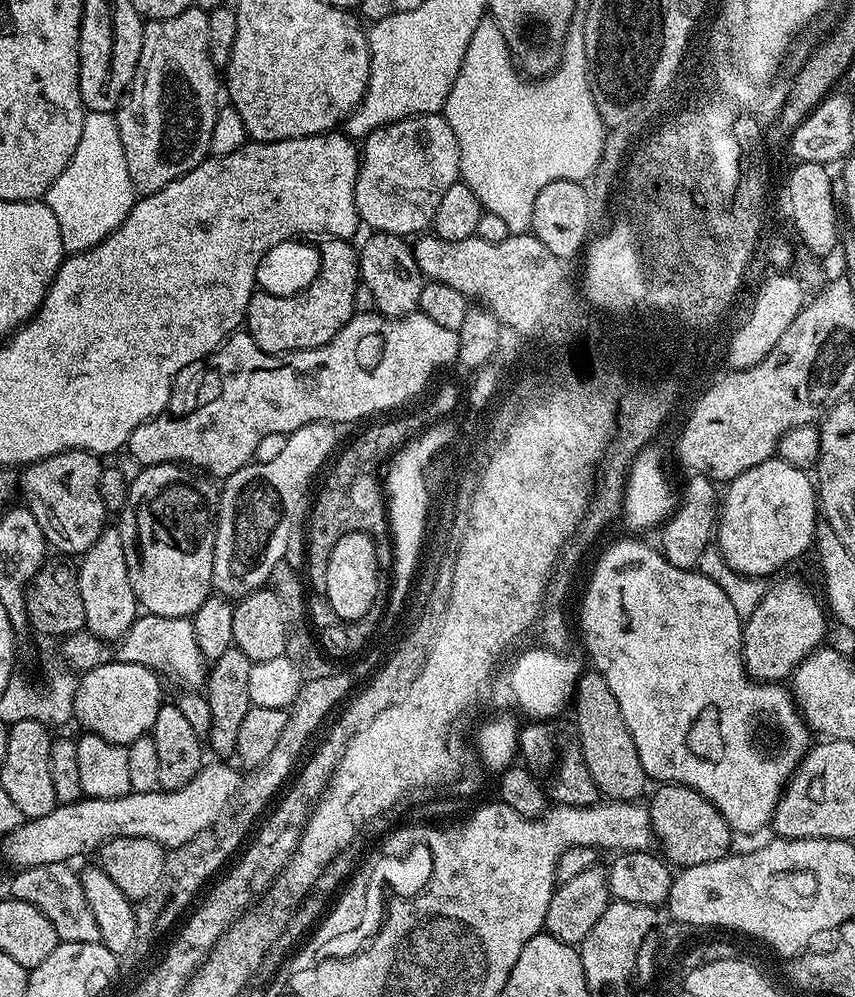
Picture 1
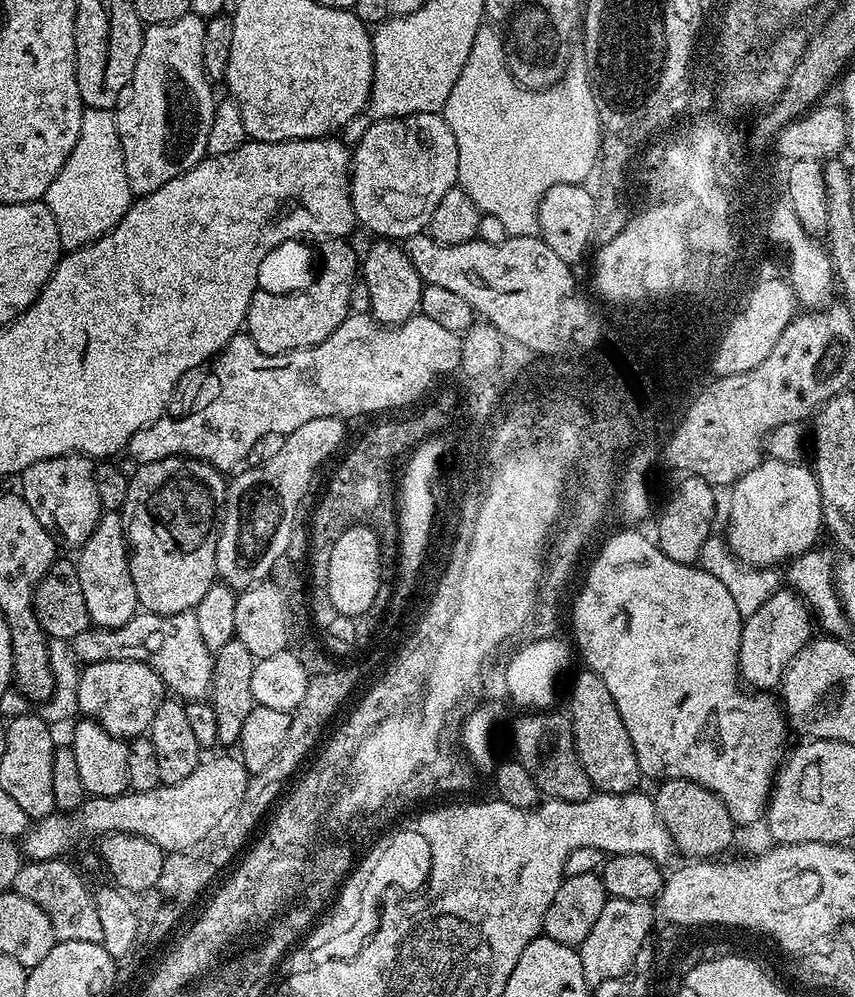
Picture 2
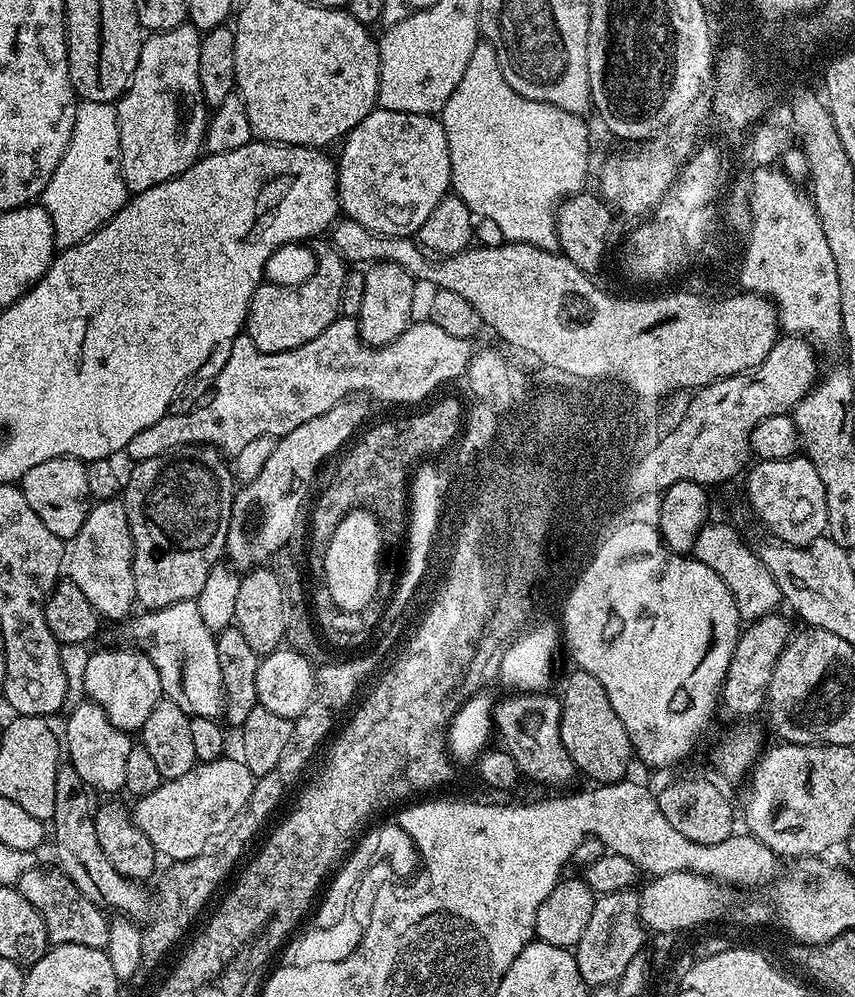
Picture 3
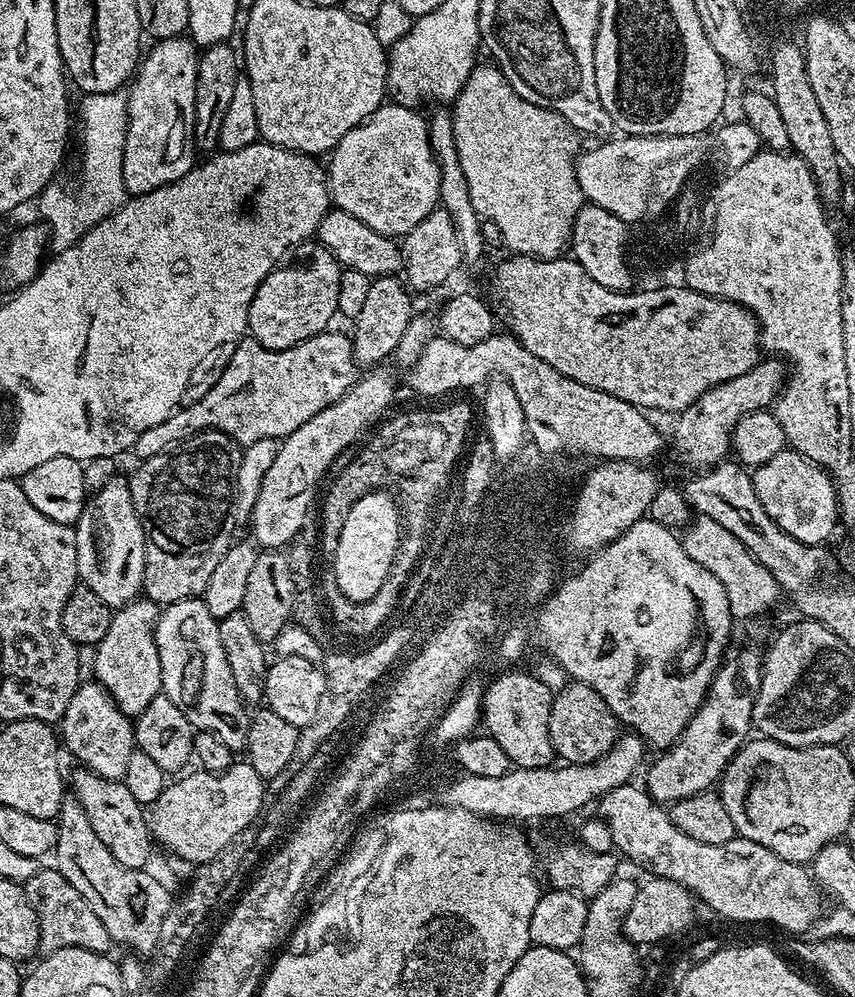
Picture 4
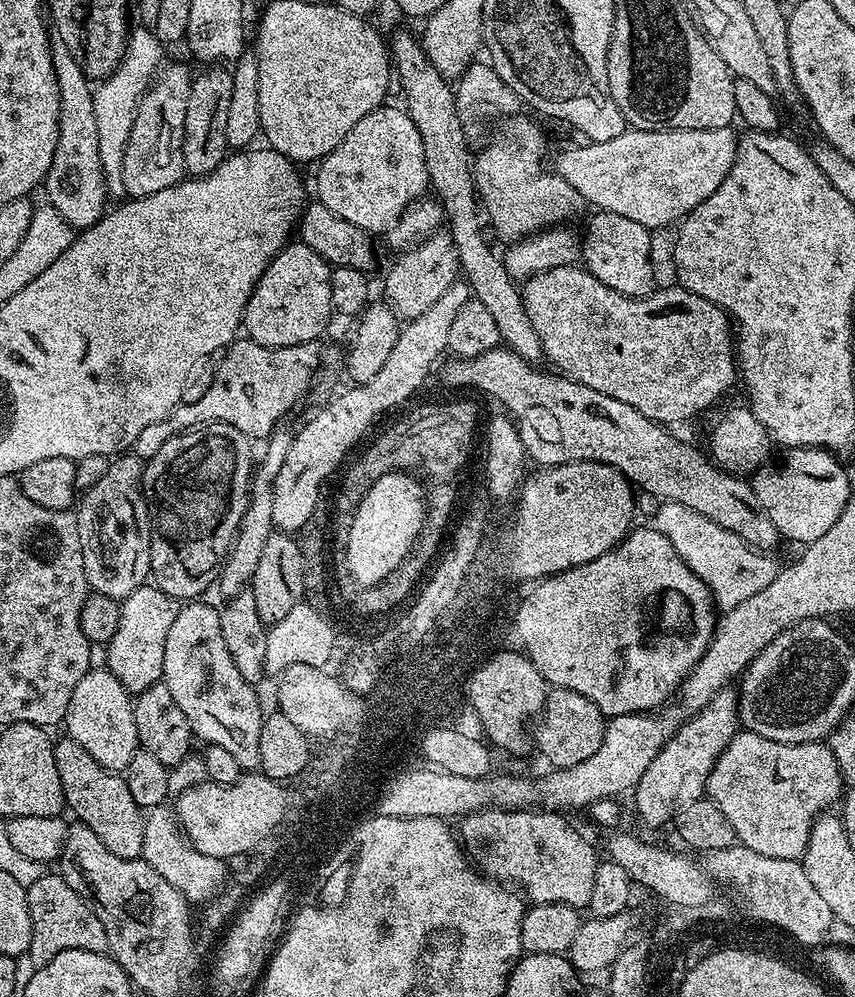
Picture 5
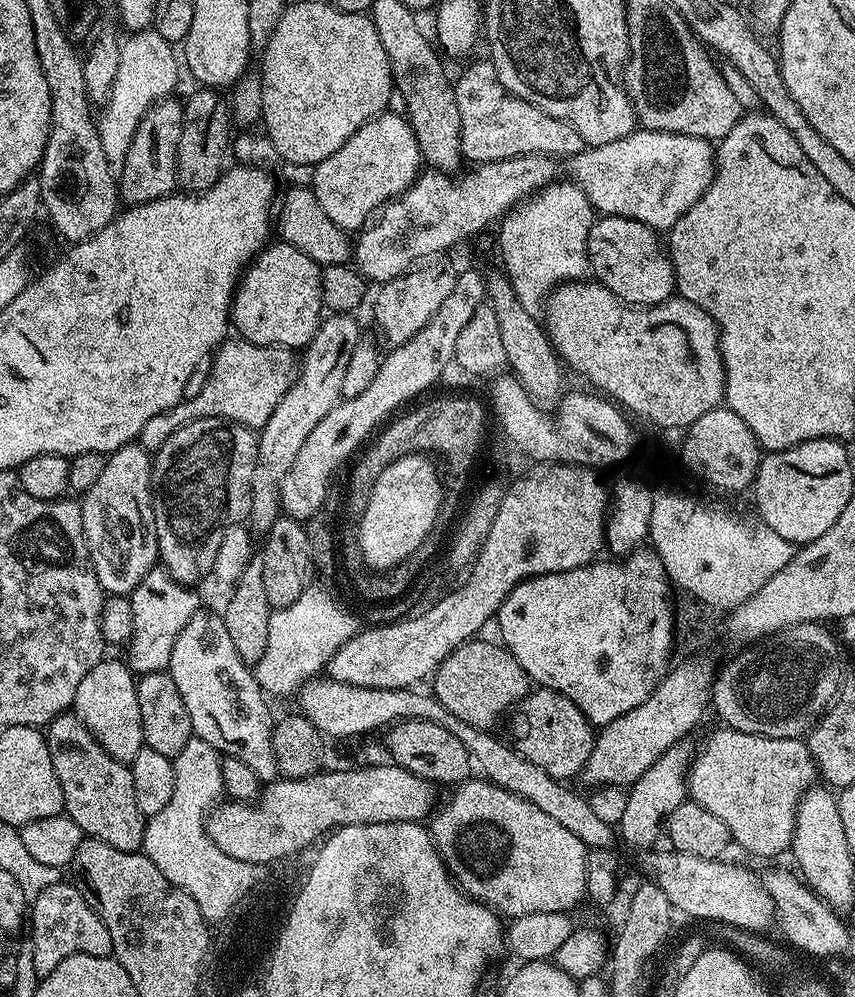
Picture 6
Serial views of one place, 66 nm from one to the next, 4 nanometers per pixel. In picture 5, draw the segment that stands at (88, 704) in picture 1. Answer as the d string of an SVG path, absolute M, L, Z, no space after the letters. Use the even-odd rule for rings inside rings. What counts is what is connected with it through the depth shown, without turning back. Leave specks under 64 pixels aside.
M148 582L131 592L120 604L118 630L114 630L114 638L110 638L106 645L106 667L129 694L145 692L150 686L161 683L164 675L166 634L180 609L181 605L177 601Z

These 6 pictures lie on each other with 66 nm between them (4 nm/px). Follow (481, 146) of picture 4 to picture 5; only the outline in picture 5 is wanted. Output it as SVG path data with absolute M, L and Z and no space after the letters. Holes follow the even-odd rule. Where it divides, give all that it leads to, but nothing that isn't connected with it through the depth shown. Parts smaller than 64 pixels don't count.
M509 115L501 119L492 141L474 156L474 179L487 223L494 226L501 241L515 242L563 225L586 208L585 200L555 171L544 169L548 140L531 120L531 115Z

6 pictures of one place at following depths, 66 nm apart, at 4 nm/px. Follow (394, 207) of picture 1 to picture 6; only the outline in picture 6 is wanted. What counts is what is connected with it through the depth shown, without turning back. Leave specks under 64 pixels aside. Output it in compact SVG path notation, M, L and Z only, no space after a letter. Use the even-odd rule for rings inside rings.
M385 110L380 115L362 125L341 148L334 150L330 158L316 165L316 173L311 184L312 192L318 198L318 206L326 210L330 222L345 230L360 230L373 219L374 213L383 208L389 200L401 196L416 181L422 171L422 157L418 138L403 115L395 116L392 110Z

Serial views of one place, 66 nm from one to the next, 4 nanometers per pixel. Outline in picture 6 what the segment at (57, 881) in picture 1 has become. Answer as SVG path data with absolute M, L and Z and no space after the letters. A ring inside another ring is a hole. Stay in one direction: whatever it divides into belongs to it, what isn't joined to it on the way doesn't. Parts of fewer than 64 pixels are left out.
M61 882L54 886L46 886L42 894L35 896L30 904L30 928L31 924L30 943L37 977L50 975L54 966L58 966L58 962L78 954L112 956L112 939L102 918L98 918L98 914L86 902L86 898L82 898L75 883Z

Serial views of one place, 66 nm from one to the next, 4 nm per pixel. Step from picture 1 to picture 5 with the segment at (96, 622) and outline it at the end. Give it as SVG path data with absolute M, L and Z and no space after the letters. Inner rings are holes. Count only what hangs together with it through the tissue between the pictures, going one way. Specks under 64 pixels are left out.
M120 454L109 463L105 476L95 486L90 486L79 497L75 509L78 522L78 538L82 538L82 562L86 570L88 587L98 594L106 594L114 601L122 602L134 590L149 579L150 542L152 521L148 519L148 504L144 501L144 464L134 454Z

